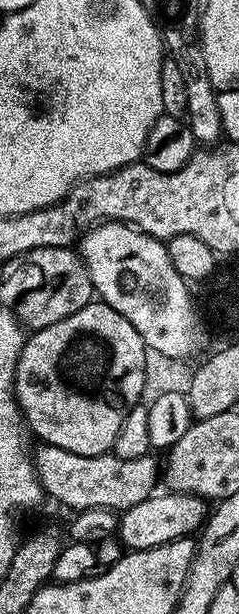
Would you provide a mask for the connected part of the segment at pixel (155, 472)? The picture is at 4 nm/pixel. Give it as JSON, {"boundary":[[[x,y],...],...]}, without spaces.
{"boundary":[[[42,443],[36,444],[36,449],[33,449],[33,460],[35,463],[35,474],[39,476],[39,486],[43,489],[44,494],[48,498],[52,497],[55,501],[60,501],[63,505],[68,505],[71,511],[78,511],[81,509],[109,509],[112,511],[122,511],[129,507],[137,507],[137,503],[141,503],[146,497],[152,496],[156,492],[157,486],[161,481],[161,465],[154,461],[154,456],[148,455],[145,457],[138,457],[137,459],[121,459],[114,451],[108,451],[101,455],[73,455],[73,451],[65,451],[61,447],[53,447],[52,445],[45,445]]]}

